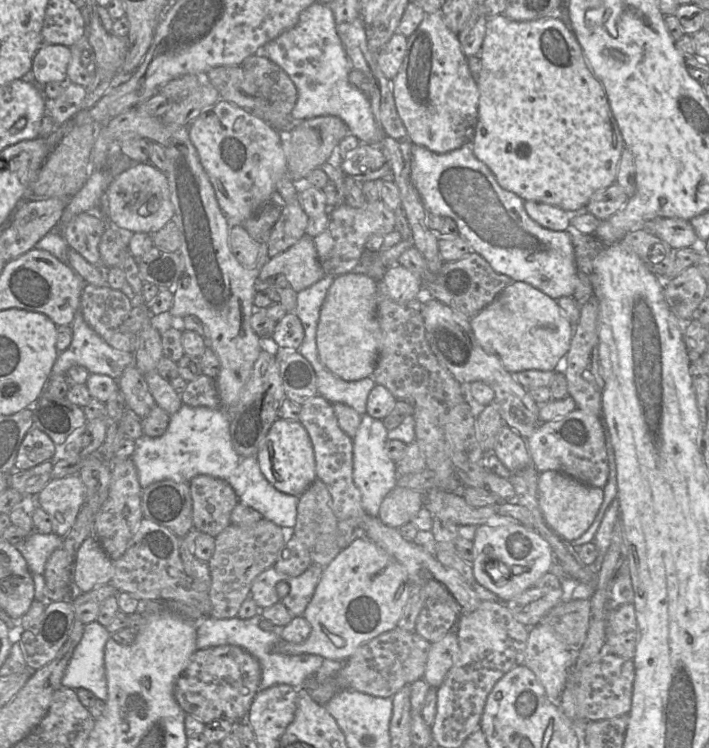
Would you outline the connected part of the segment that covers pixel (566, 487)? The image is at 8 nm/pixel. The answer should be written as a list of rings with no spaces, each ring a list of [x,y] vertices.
[[[545,471],[538,478],[538,502],[543,517],[564,541],[571,543],[582,536],[593,523],[604,499],[602,488],[592,487],[559,471]]]

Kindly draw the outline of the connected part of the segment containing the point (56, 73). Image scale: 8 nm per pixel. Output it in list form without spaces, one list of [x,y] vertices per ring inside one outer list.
[[[43,44],[33,57],[30,78],[38,86],[49,82],[68,82],[67,67],[70,58],[71,51],[68,46]]]

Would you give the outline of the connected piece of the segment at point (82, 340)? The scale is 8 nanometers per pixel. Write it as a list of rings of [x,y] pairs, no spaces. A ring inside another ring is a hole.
[[[80,308],[75,313],[70,326],[72,329],[71,344],[67,349],[58,353],[52,367],[51,375],[64,375],[64,373],[72,366],[81,365],[85,367],[90,374],[107,375],[118,380],[126,367],[135,365],[134,353],[119,351],[111,347],[86,323]]]

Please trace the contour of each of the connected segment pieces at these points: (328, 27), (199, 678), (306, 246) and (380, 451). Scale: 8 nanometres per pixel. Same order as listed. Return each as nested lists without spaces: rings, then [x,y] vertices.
[[[315,1],[300,14],[295,26],[266,43],[256,55],[265,56],[276,63],[295,84],[298,98],[291,112],[295,122],[323,115],[337,116],[345,122],[349,133],[356,136],[361,143],[380,146],[380,131],[375,122],[370,101],[349,82],[348,76],[352,66],[337,34],[334,14],[329,5]]]
[[[222,645],[206,649],[197,649],[175,681],[174,697],[186,714],[190,714],[205,725],[214,720],[228,720],[233,723],[246,722],[252,701],[259,691],[261,666],[258,660],[247,651],[233,645]]]
[[[306,234],[289,249],[269,259],[258,280],[269,280],[277,274],[283,274],[297,293],[321,280],[325,273],[319,263],[313,238]]]
[[[367,413],[361,416],[360,426],[353,441],[353,481],[361,493],[361,503],[365,512],[371,516],[379,515],[380,505],[386,495],[396,487],[397,472],[395,462],[387,454],[385,445],[388,430],[382,420]]]

